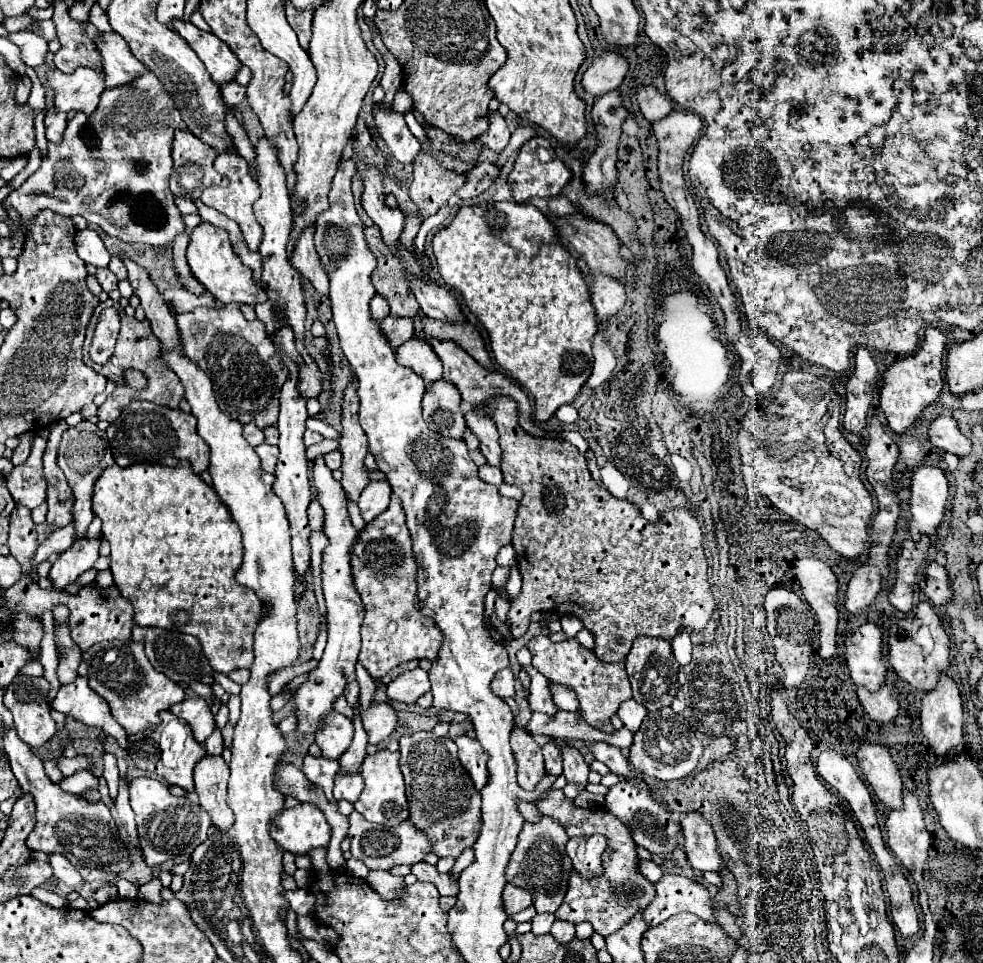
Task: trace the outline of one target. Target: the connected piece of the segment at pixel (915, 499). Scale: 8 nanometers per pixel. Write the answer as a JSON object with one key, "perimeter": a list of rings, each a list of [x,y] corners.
{"perimeter":[[[921,466],[911,478],[911,534],[933,536],[943,522],[949,500],[949,480],[933,466]]]}

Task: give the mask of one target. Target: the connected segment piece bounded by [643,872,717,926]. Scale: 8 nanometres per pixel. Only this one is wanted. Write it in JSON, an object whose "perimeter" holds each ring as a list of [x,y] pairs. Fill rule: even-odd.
{"perimeter":[[[665,872],[663,878],[655,884],[655,892],[657,894],[653,902],[643,912],[651,926],[657,926],[681,912],[691,912],[709,924],[717,924],[711,908],[711,896],[695,880]]]}

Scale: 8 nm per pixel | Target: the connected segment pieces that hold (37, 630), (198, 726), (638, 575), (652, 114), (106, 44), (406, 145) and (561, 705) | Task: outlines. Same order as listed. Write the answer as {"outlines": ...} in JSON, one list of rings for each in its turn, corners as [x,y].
{"outlines":[[[[17,614],[13,620],[13,640],[25,648],[29,648],[31,652],[39,652],[39,642],[43,636],[43,626],[41,620],[35,620],[27,614]]],[[[199,696],[185,698],[181,704],[169,708],[169,712],[173,712],[177,718],[185,720],[191,726],[197,742],[205,742],[215,728],[215,720],[209,710],[209,704]]],[[[489,400],[483,410],[493,418],[499,430],[499,444],[503,448],[501,472],[505,482],[523,490],[511,540],[523,578],[521,596],[513,600],[509,610],[513,638],[521,638],[527,632],[533,612],[553,610],[573,614],[595,634],[593,652],[605,662],[619,662],[629,654],[637,636],[661,636],[671,640],[679,630],[703,630],[707,626],[715,598],[707,582],[703,532],[689,510],[677,508],[659,520],[655,506],[645,503],[641,516],[631,502],[611,496],[603,486],[593,482],[585,466],[585,456],[579,454],[573,444],[527,434],[519,426],[517,404],[513,404],[513,400]]],[[[647,86],[643,88],[639,94],[637,94],[637,102],[639,102],[639,108],[641,108],[641,114],[645,116],[645,120],[649,122],[657,122],[661,118],[665,118],[673,108],[671,108],[671,102],[655,88]]],[[[99,32],[97,40],[97,50],[103,58],[103,72],[105,72],[105,86],[121,86],[137,78],[139,74],[147,72],[147,68],[131,56],[127,42],[117,36],[117,32]]],[[[375,102],[373,116],[377,132],[381,140],[389,146],[393,156],[403,164],[411,164],[421,150],[421,144],[407,128],[403,114],[395,112],[391,106],[383,106],[383,102]]],[[[549,684],[549,690],[551,690],[553,704],[557,706],[557,710],[581,714],[581,708],[577,704],[577,694],[571,688],[565,688],[563,684]]]]}

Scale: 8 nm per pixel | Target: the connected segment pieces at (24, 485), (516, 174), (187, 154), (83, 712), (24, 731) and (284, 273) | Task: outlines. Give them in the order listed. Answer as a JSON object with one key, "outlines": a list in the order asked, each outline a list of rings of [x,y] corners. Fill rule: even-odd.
{"outlines":[[[[35,436],[29,458],[23,464],[15,466],[5,476],[13,500],[29,510],[33,510],[45,500],[45,478],[43,478],[43,460],[41,460],[43,452],[45,452],[45,440]]],[[[535,136],[521,146],[507,182],[511,186],[513,198],[517,202],[525,202],[533,196],[539,198],[559,196],[569,180],[571,172],[563,164],[551,142],[544,137]],[[538,147],[544,147],[549,151],[551,160],[547,164],[541,164],[535,158],[533,150]]],[[[177,130],[173,140],[173,172],[171,172],[171,192],[173,196],[183,196],[197,200],[203,188],[213,184],[225,184],[227,178],[213,170],[213,160],[217,152],[205,142],[197,140],[189,130]]],[[[77,678],[75,682],[61,686],[51,702],[51,708],[87,726],[101,728],[105,734],[119,740],[123,748],[127,748],[125,730],[117,724],[117,720],[113,720],[113,716],[109,716],[109,704],[89,688],[85,678]]],[[[17,674],[15,680],[7,686],[5,690],[5,696],[3,696],[3,702],[5,706],[11,710],[13,714],[13,724],[15,724],[15,730],[19,734],[19,738],[33,746],[33,748],[39,748],[43,746],[57,730],[57,724],[51,716],[51,710],[49,710],[49,690],[51,690],[51,684],[45,676],[27,676],[27,674]]],[[[261,136],[259,142],[255,144],[255,166],[253,172],[257,176],[257,184],[261,188],[261,198],[253,204],[255,210],[255,218],[257,222],[263,226],[265,234],[263,234],[263,242],[259,246],[259,252],[263,256],[263,282],[267,284],[267,294],[269,300],[263,304],[257,304],[257,318],[265,324],[267,330],[275,330],[273,328],[273,312],[275,308],[279,308],[289,326],[295,330],[295,340],[297,340],[297,350],[305,360],[305,366],[301,366],[301,382],[299,382],[299,390],[303,396],[307,398],[317,398],[321,392],[321,372],[317,368],[317,364],[309,358],[309,352],[303,346],[303,330],[305,330],[305,304],[303,304],[303,290],[301,290],[301,276],[297,274],[297,270],[289,264],[287,258],[287,240],[289,240],[289,230],[291,230],[291,218],[293,218],[293,210],[291,210],[291,200],[289,200],[289,190],[287,190],[287,176],[285,170],[281,168],[281,162],[277,160],[277,148],[273,148],[273,144],[269,144],[267,136]]]]}

